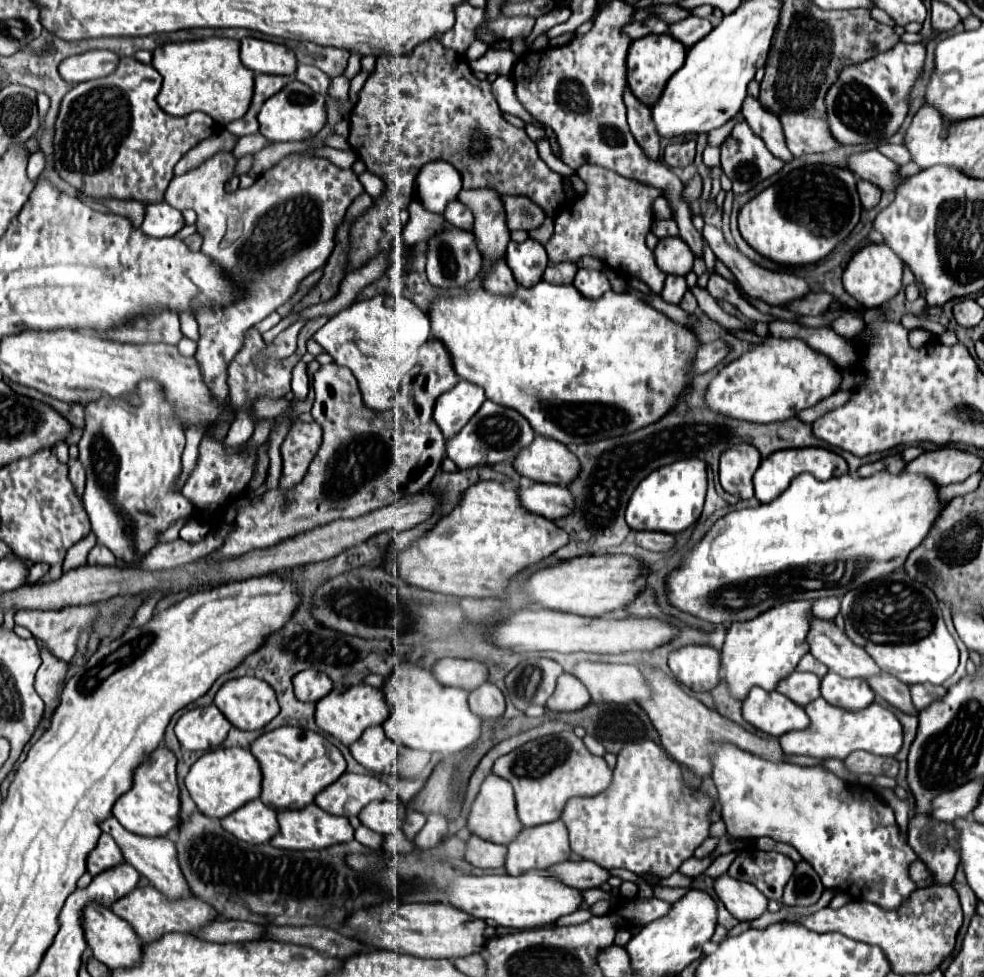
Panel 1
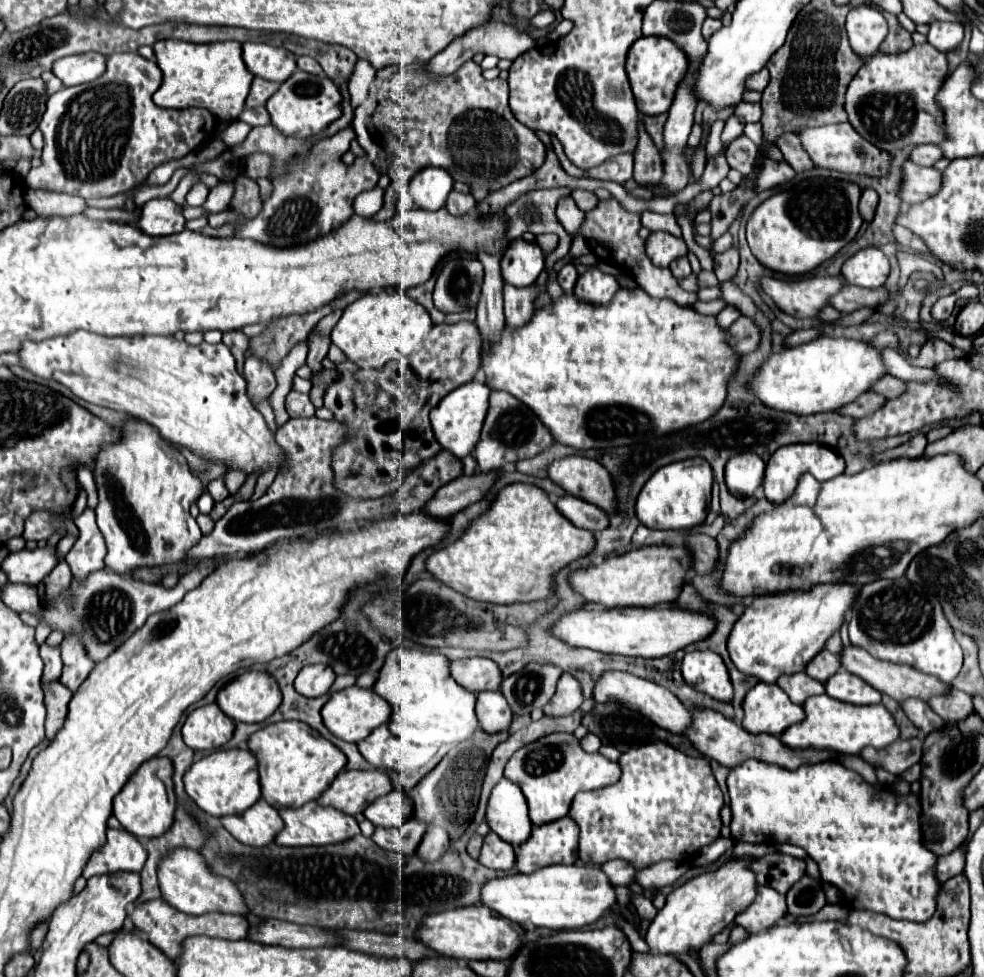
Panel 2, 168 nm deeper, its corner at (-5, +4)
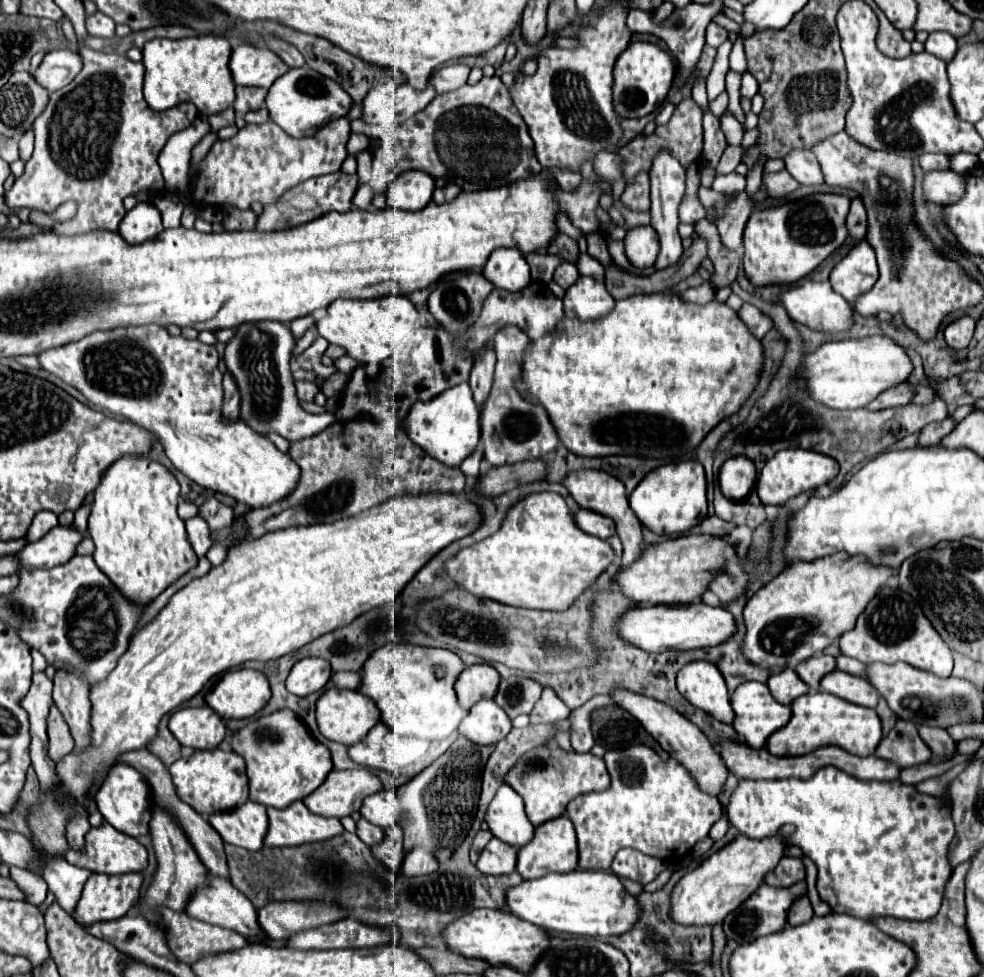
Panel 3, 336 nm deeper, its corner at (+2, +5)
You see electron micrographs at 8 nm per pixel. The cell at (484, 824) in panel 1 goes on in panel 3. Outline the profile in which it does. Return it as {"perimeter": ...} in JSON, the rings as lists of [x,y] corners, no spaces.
{"perimeter":[[[505,783],[487,809],[487,823],[497,839],[515,847],[527,845],[535,835],[535,827],[525,815],[521,797]]]}

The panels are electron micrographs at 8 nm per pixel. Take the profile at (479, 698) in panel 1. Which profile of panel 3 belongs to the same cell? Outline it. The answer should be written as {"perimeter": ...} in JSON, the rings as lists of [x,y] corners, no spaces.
{"perimeter":[[[485,699],[471,707],[469,715],[461,721],[459,733],[477,745],[495,745],[511,731],[511,719],[493,701]]]}

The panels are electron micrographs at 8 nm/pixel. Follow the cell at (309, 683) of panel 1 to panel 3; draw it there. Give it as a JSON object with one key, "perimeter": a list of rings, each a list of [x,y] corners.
{"perimeter":[[[305,657],[293,665],[287,677],[287,691],[297,697],[305,697],[309,693],[323,689],[329,677],[331,677],[329,661],[321,657]]]}

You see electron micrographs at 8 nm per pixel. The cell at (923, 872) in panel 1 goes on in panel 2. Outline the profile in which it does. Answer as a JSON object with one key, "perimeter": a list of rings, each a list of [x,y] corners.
{"perimeter":[[[958,848],[956,852],[938,858],[936,868],[934,868],[934,872],[936,872],[936,880],[938,880],[940,884],[944,884],[948,878],[960,874],[962,868],[964,868],[964,852],[962,852],[962,848]]]}

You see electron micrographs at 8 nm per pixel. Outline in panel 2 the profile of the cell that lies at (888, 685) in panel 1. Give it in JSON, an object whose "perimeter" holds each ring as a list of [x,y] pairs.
{"perimeter":[[[908,698],[900,702],[900,706],[906,712],[906,716],[920,728],[920,736],[926,736],[928,732],[938,730],[938,726],[944,726],[944,720],[926,702],[918,698]]]}

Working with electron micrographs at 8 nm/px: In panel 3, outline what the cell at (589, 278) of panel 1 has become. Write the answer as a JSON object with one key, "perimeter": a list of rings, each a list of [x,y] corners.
{"perimeter":[[[581,275],[563,297],[565,317],[577,317],[579,321],[597,321],[613,311],[615,299],[609,295],[603,283],[597,283],[593,277]]]}

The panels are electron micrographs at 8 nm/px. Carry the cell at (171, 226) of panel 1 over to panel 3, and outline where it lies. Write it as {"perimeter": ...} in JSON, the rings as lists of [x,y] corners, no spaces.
{"perimeter":[[[139,203],[131,211],[127,211],[119,225],[119,235],[131,245],[149,241],[157,237],[161,231],[161,213],[151,203]]]}

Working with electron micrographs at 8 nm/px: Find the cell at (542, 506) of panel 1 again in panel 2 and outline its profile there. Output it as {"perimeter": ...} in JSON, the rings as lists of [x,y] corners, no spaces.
{"perimeter":[[[564,494],[554,504],[556,504],[558,512],[562,516],[566,516],[568,520],[572,520],[574,526],[578,526],[578,528],[594,532],[594,530],[602,530],[604,526],[608,526],[606,512],[594,504],[588,504],[582,498],[576,498],[572,494]]]}

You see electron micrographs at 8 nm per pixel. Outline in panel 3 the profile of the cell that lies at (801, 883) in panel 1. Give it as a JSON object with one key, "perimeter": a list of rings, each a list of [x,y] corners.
{"perimeter":[[[801,897],[793,903],[791,911],[789,911],[789,925],[801,925],[801,923],[807,923],[809,919],[813,917],[813,907],[809,903],[807,897]]]}

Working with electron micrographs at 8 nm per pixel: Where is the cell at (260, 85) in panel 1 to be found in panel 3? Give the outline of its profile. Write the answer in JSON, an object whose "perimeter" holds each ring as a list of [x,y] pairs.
{"perimeter":[[[237,87],[235,89],[235,103],[233,103],[233,109],[237,113],[249,113],[249,111],[255,111],[255,109],[261,109],[265,105],[265,93],[267,89],[261,89],[261,87]]]}

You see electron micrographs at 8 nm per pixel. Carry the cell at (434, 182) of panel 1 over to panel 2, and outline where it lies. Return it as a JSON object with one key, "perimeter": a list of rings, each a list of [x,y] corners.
{"perimeter":[[[424,168],[410,182],[410,194],[416,208],[440,210],[454,188],[454,178],[444,168]]]}

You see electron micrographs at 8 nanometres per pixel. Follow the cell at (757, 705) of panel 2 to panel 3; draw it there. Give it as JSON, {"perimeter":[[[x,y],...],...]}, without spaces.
{"perimeter":[[[749,681],[749,683],[743,683],[741,687],[735,689],[735,693],[731,695],[731,707],[735,711],[735,721],[733,721],[733,727],[737,731],[737,735],[753,749],[761,749],[761,745],[767,743],[769,735],[775,733],[777,729],[785,727],[791,719],[791,707],[787,705],[779,705],[765,683],[757,683],[757,681]]]}

